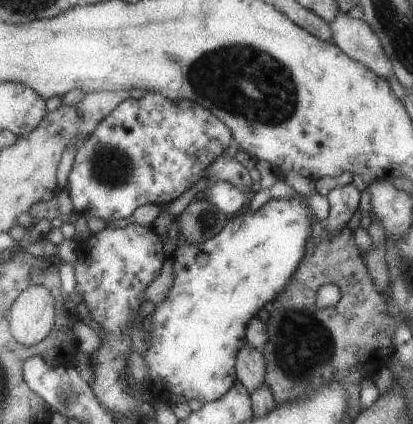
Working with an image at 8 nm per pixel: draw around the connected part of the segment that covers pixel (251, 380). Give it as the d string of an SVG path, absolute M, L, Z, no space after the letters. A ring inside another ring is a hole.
M246 343L237 354L235 371L238 380L250 394L264 386L265 368L262 351Z

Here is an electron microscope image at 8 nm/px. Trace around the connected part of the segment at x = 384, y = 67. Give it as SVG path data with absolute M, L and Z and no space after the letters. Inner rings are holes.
M340 12L329 25L332 29L334 43L340 47L340 50L343 50L352 60L364 64L379 77L390 82L389 79L395 76L392 61L370 24L364 19L355 19L350 13Z

